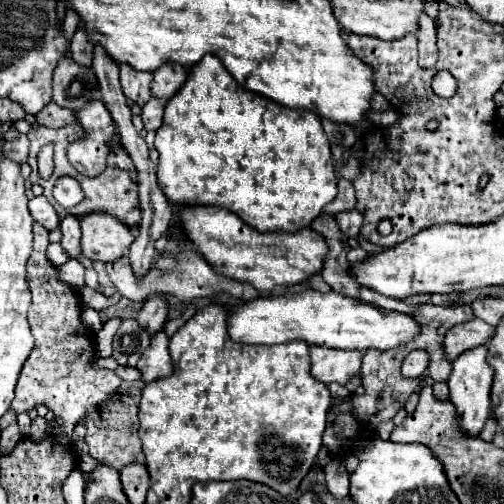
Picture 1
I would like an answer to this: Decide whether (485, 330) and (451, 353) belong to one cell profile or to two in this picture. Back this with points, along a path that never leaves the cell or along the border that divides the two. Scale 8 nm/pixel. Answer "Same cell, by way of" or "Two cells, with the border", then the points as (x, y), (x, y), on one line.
Same cell, by way of (470, 340)

